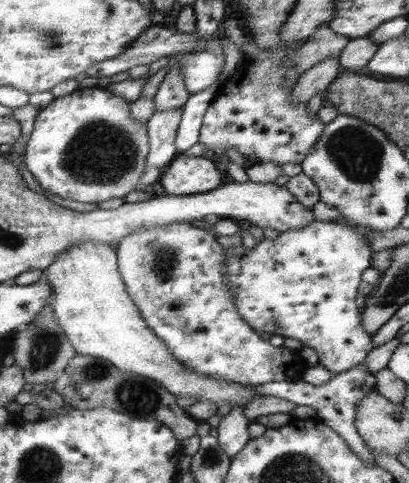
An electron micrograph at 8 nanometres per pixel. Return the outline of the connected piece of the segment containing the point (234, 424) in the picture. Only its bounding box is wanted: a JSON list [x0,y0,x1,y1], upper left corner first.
[217,406,252,458]

